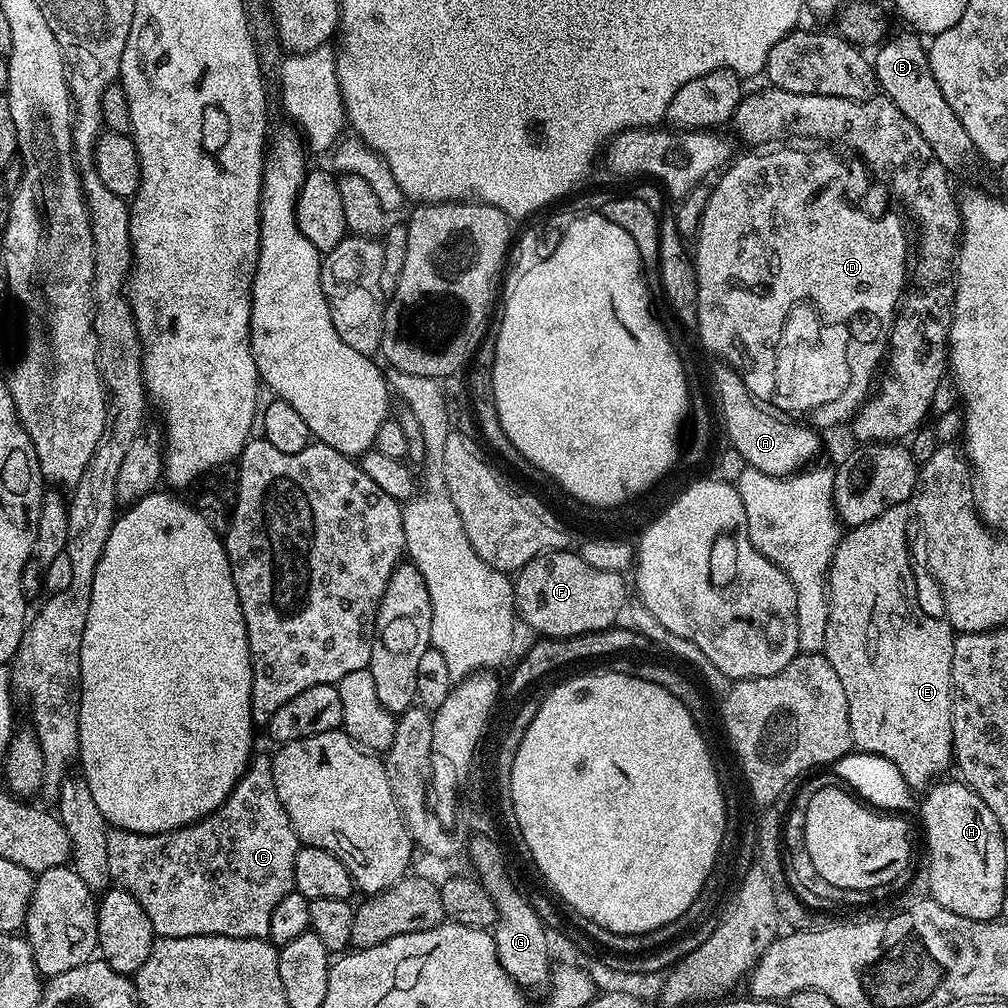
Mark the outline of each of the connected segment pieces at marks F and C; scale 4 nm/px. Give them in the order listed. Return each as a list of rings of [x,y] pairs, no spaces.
[[[575,551],[545,552],[534,557],[515,577],[516,610],[519,619],[544,638],[601,632],[619,621],[616,619],[628,592],[630,596],[629,585],[627,588],[624,580],[623,575],[587,565]]]
[[[253,755],[248,761],[248,769],[224,805],[203,820],[187,824],[184,828],[175,828],[173,832],[158,834],[142,834],[113,827],[106,838],[106,862],[110,866],[112,884],[134,894],[142,910],[146,910],[146,918],[150,918],[150,926],[156,936],[229,936],[263,940],[270,930],[270,914],[274,914],[274,906],[282,902],[286,893],[293,891],[298,837],[287,819],[272,820],[264,828],[263,818],[252,811],[256,804],[260,804],[261,810],[268,812],[272,804],[274,808],[279,802],[272,773],[272,756]]]

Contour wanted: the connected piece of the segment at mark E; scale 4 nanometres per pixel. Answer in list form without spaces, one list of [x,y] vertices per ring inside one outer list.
[[[899,504],[898,506],[890,506],[890,510],[882,510],[882,514],[878,514],[878,518],[874,518],[870,522],[866,522],[857,528],[848,528],[840,537],[840,545],[834,550],[834,558],[832,565],[828,567],[828,605],[830,606],[830,618],[826,622],[826,638],[824,639],[823,655],[830,662],[830,666],[834,666],[834,674],[838,674],[838,679],[842,681],[842,690],[846,690],[846,706],[850,714],[850,734],[852,735],[853,745],[859,751],[869,752],[872,755],[880,755],[886,758],[887,761],[892,762],[905,776],[906,782],[913,790],[924,790],[929,787],[937,778],[943,777],[944,772],[949,767],[953,767],[954,761],[952,758],[952,697],[954,695],[952,690],[952,671],[954,670],[954,629],[947,619],[941,618],[939,615],[927,616],[924,613],[924,608],[920,605],[920,600],[916,597],[916,576],[912,573],[912,560],[908,557],[908,544],[910,548],[910,508],[908,504]]]

